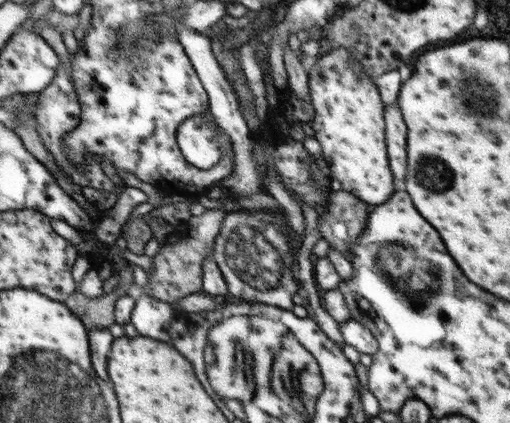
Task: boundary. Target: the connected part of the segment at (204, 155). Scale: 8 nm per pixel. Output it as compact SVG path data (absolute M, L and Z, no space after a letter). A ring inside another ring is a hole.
M207 115L196 116L191 123L179 125L176 139L188 163L207 170L221 158L229 156L233 171L232 140L219 125L210 123Z

